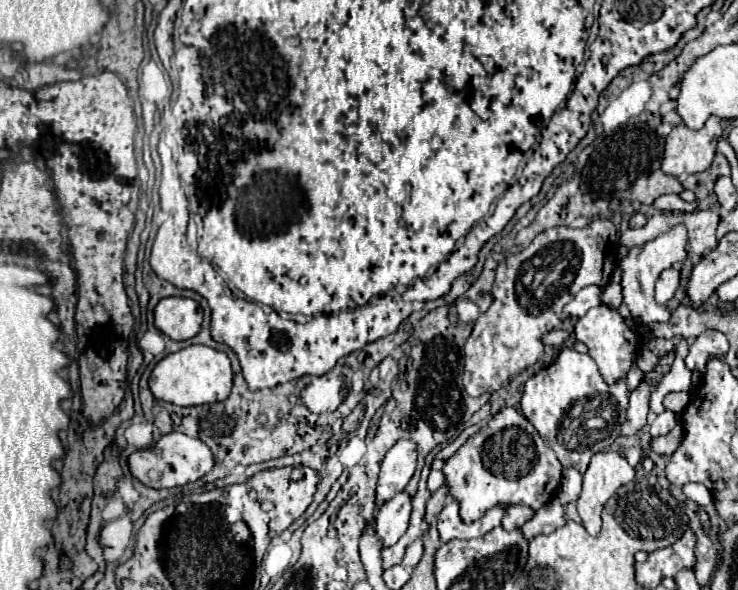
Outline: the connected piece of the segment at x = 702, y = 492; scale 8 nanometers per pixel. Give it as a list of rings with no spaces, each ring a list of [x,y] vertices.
[[[688,483],[683,486],[682,492],[686,498],[694,500],[698,506],[708,506],[708,504],[712,504],[712,494],[710,494],[708,488],[701,483]]]

